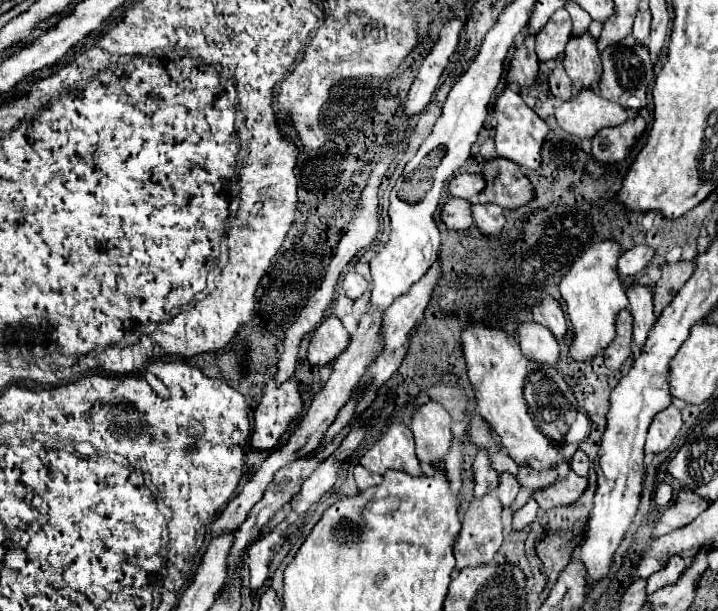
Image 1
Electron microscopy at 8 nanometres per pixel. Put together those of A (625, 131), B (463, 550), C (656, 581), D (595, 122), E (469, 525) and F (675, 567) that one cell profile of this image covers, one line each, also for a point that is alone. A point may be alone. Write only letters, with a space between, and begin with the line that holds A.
A
B E
C F
D

